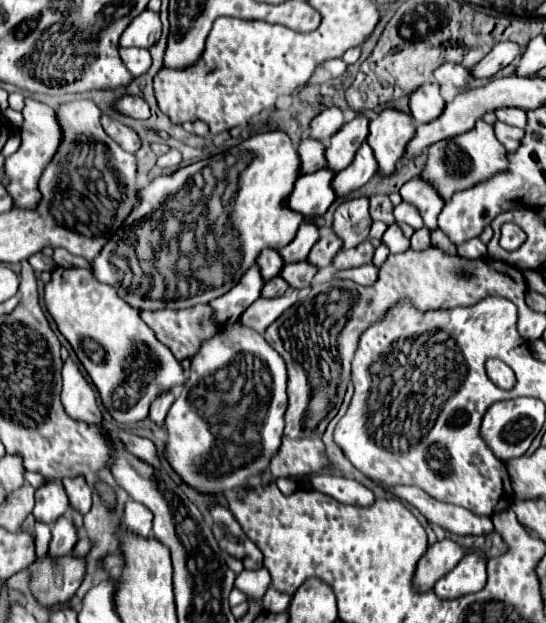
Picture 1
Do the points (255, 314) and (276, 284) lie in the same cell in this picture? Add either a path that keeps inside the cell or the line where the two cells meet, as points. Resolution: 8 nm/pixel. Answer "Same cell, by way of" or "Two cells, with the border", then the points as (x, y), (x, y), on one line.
Two cells, with the border (261, 298), (281, 297), (282, 295), (287, 294), (287, 292), (291, 288)

